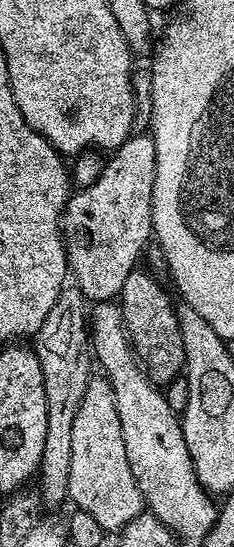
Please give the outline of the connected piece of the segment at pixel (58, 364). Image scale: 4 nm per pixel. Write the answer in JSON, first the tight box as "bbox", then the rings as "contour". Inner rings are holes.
{"bbox":[32,287,92,510],"contour":[[[67,287],[52,303],[52,311],[38,328],[32,341],[32,348],[40,359],[40,371],[44,371],[44,399],[48,399],[48,435],[44,439],[42,456],[42,489],[40,496],[47,510],[67,504],[68,475],[72,471],[72,422],[92,376],[92,350],[88,328],[88,299],[77,287]],[[87,305],[87,309],[86,309]]]}

